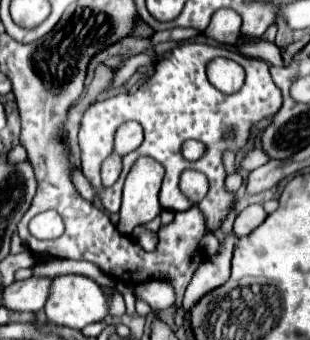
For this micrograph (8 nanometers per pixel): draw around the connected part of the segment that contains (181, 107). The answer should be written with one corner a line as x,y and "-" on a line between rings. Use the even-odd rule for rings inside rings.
183,42
176,49
172,49
168,53
168,57
164,57
162,61
155,64
153,75
144,85
138,87
136,93
124,93
114,99
104,99
104,101
98,101
92,107
88,107
88,111
84,113
84,121
80,125
80,133
78,133
80,151
82,151
82,173
100,191
100,201
106,207
106,211
118,213
124,179
138,157
152,157
164,165
166,175
164,175
164,183
162,183
162,191
160,191
160,205
162,205
162,209
170,209
170,211
186,211
192,207
192,201
182,197
178,183
180,183
182,171
186,171
186,169
200,171
208,177
210,191
198,203
198,207
206,217
206,231
214,231
222,223
222,219
226,217
226,213
234,201
234,193
228,193
224,189
226,171
222,165
222,153
226,149
230,149
234,153
240,151
250,135
250,127
260,119
272,117
280,109
280,105
282,105
280,89
274,85
269,65
265,61
244,57
236,51
222,49
222,47
-
216,57
228,57
228,59
236,61
238,65
242,63
242,67
246,71
244,85
232,95
226,95
226,93
218,91
216,87
212,87
206,77
207,73
204,69
-
126,121
142,123
144,143
136,151
124,155
124,169
120,173
120,179
110,189
104,189
102,181
100,181
100,167
102,167
102,161
114,153
114,133
-
186,139
196,139
196,141
206,143
208,151
204,153
202,159
190,163
182,157
180,147

